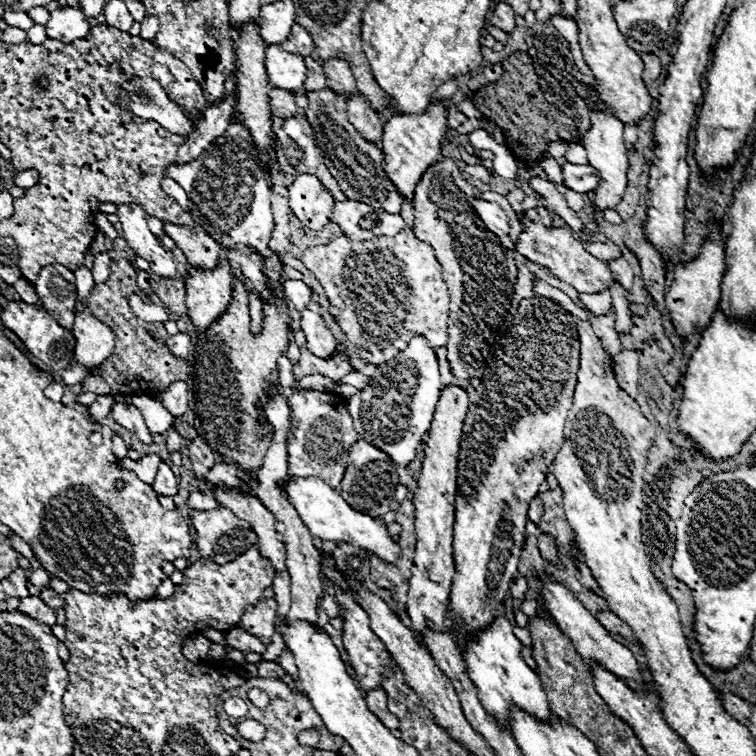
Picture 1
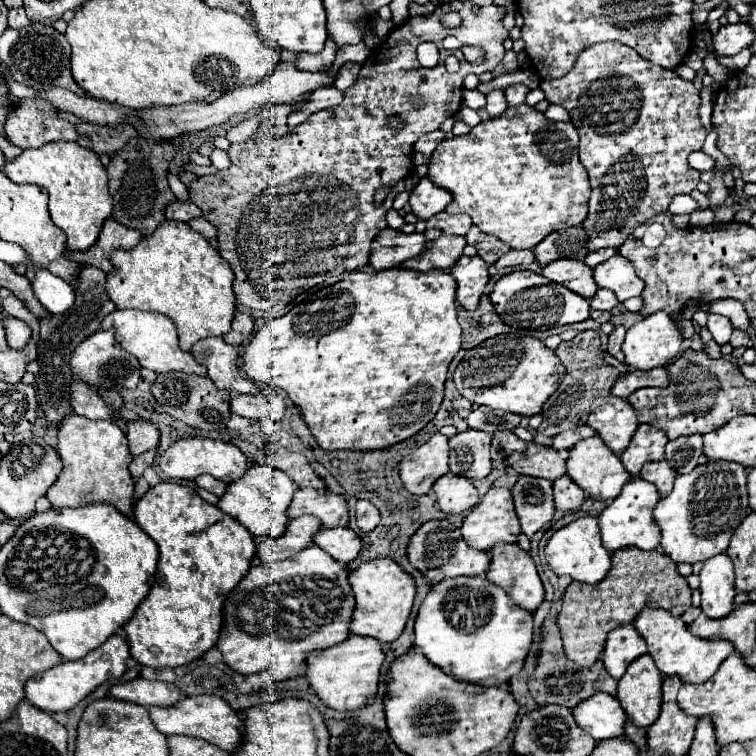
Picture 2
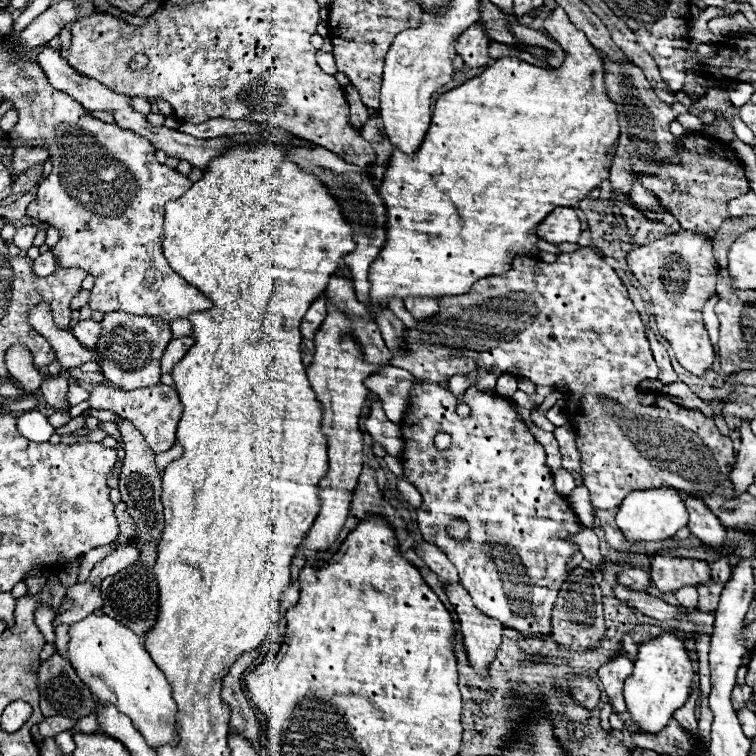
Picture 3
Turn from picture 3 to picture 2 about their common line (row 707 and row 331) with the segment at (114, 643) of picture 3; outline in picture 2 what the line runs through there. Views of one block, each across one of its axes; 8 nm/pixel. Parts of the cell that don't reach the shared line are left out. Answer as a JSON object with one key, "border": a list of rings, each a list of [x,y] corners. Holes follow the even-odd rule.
{"border":[[[114,310],[100,324],[100,330],[110,330],[110,328],[116,330],[116,340],[122,342],[122,348],[126,348],[132,356],[140,360],[142,368],[154,372],[182,370],[182,372],[206,376],[206,366],[198,364],[190,352],[182,352],[178,348],[178,336],[174,338],[176,334],[174,324],[166,316],[154,312],[142,312],[142,310]]]}

